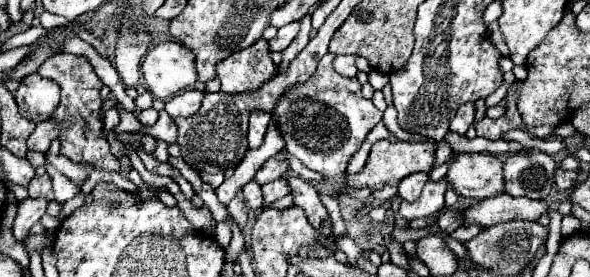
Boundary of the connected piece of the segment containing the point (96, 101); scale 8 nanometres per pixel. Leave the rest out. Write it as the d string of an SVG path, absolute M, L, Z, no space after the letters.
M56 53L40 65L38 71L42 77L48 77L60 85L62 99L58 105L58 111L52 113L50 121L58 125L60 131L60 153L66 155L74 163L86 163L94 169L106 169L106 171L120 171L118 159L110 153L110 145L102 133L102 81L96 77L94 67L86 57L76 57L70 53Z

